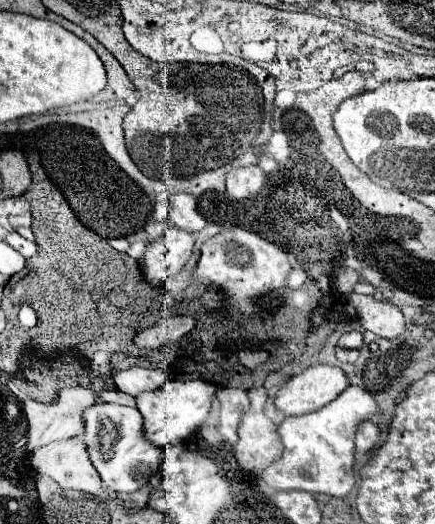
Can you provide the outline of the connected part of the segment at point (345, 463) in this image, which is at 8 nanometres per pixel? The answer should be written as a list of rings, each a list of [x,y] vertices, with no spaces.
[[[349,385],[337,399],[309,415],[285,417],[279,435],[285,445],[283,457],[263,471],[263,479],[277,491],[299,489],[307,493],[325,493],[331,497],[347,497],[355,487],[355,433],[363,421],[381,411],[373,393],[365,387]]]

